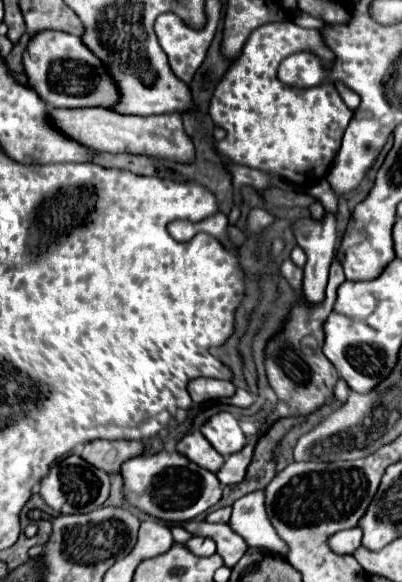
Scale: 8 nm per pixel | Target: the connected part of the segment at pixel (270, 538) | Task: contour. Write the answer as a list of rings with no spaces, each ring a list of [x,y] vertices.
[[[254,490],[234,502],[230,516],[230,528],[248,540],[248,546],[264,546],[278,556],[286,556],[288,544],[274,530],[266,514],[264,490]]]

